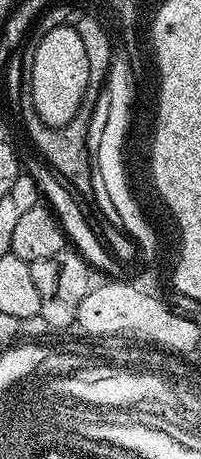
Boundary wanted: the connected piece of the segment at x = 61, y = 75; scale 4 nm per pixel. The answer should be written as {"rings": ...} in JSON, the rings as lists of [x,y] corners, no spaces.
{"rings":[[[61,25],[41,37],[40,42],[37,43],[36,55],[33,58],[32,79],[34,81],[32,87],[33,107],[39,118],[46,125],[56,127],[68,125],[73,119],[73,115],[77,115],[85,91],[89,87],[89,55],[85,55],[85,43],[81,43],[81,35],[78,29],[72,32],[70,27],[65,29]]]}

